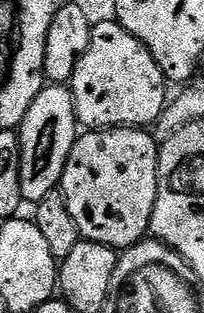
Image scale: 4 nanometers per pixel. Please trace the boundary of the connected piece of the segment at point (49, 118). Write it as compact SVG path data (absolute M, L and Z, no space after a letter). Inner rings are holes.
M48 84L38 92L34 104L30 104L30 112L21 120L18 127L20 136L20 159L22 160L22 196L25 203L35 204L41 202L46 196L57 193L60 181L66 168L66 160L70 160L70 152L74 148L78 137L78 123L76 109L72 99L72 91L64 84Z

